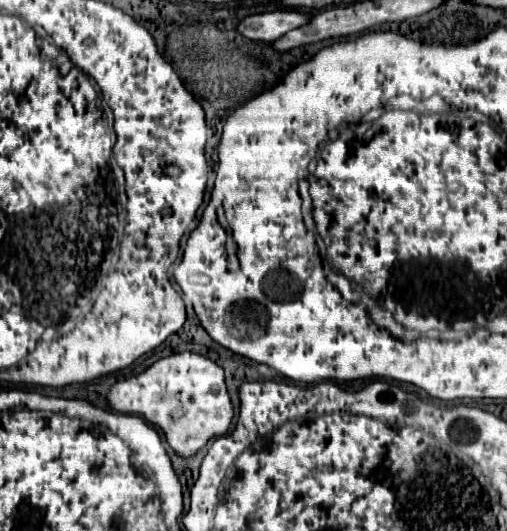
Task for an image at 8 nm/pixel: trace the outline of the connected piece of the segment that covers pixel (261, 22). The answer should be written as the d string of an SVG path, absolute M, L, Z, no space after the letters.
M276 9L276 11L248 15L238 25L238 31L248 39L276 41L284 37L288 31L306 25L308 19L312 19L312 13L302 13L294 9Z

